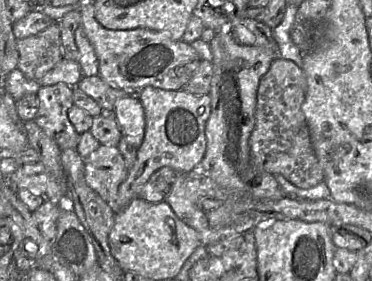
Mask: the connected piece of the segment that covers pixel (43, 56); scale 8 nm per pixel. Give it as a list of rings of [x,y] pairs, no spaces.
[[[54,21],[35,35],[16,39],[16,47],[19,54],[17,67],[26,78],[39,80],[63,59],[59,22]]]

